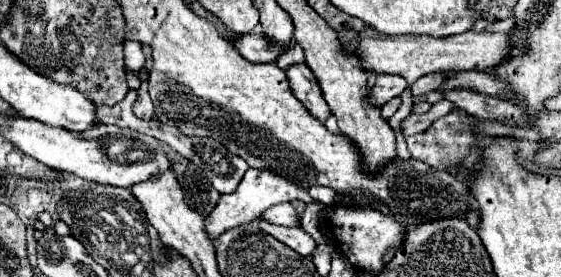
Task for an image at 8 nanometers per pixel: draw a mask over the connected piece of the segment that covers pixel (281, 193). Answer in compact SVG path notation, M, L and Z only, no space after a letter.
M249 169L243 175L239 187L233 193L221 195L217 205L211 209L211 213L205 215L205 233L209 235L211 241L215 241L221 233L259 219L265 209L279 205L279 203L295 200L301 200L306 204L317 203L308 194L308 189L301 189L299 185L293 185L293 181L285 181L285 177L273 177L273 173L261 173L257 169Z

